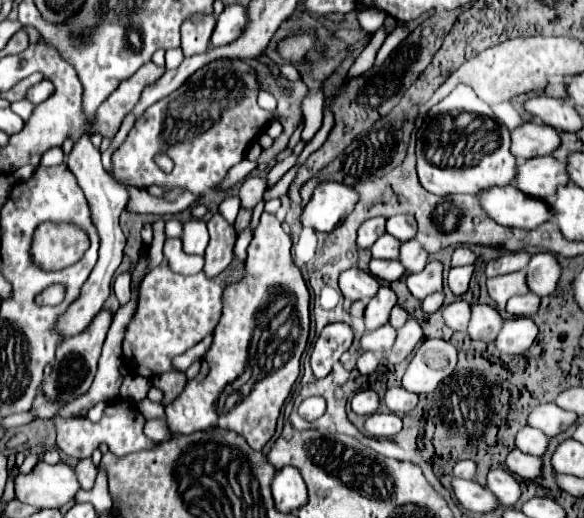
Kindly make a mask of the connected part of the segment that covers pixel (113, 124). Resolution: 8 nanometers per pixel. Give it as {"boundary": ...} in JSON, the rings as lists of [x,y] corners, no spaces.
{"boundary":[[[147,62],[137,70],[131,80],[123,80],[119,88],[101,104],[97,112],[97,122],[93,126],[95,132],[101,132],[105,138],[113,138],[121,126],[121,120],[131,112],[131,106],[139,102],[139,94],[151,82],[157,82],[165,72],[165,66],[155,66]]]}

